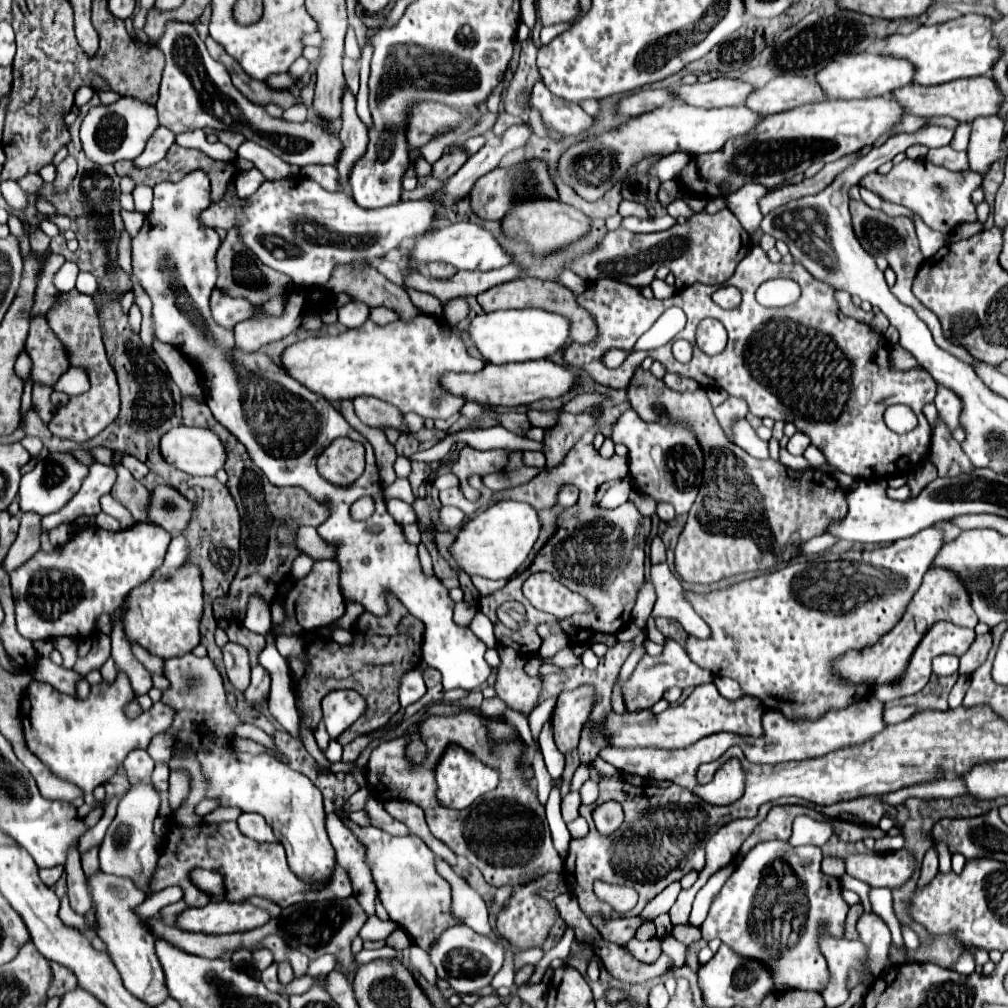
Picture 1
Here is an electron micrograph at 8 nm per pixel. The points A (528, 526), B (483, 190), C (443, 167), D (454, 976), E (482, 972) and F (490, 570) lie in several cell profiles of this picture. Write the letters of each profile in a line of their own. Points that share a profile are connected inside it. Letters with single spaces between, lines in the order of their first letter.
A F
B
C
D E

